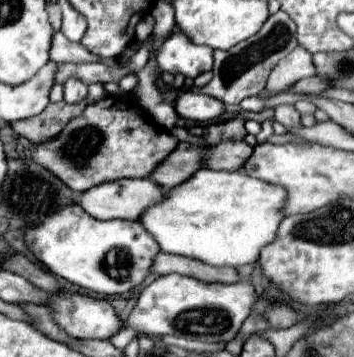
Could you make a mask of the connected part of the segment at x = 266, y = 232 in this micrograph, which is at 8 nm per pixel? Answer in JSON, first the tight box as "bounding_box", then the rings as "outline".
{"bounding_box":[141,169,287,267],"outline":[[[199,169],[189,181],[181,183],[175,189],[167,191],[165,199],[155,207],[149,207],[145,215],[141,215],[141,225],[157,239],[161,251],[185,255],[207,265],[215,267],[239,267],[247,263],[255,263],[263,247],[273,243],[277,237],[279,223],[285,219],[285,197],[287,191],[281,185],[271,185],[261,179],[243,175],[241,171],[213,171]]]}

